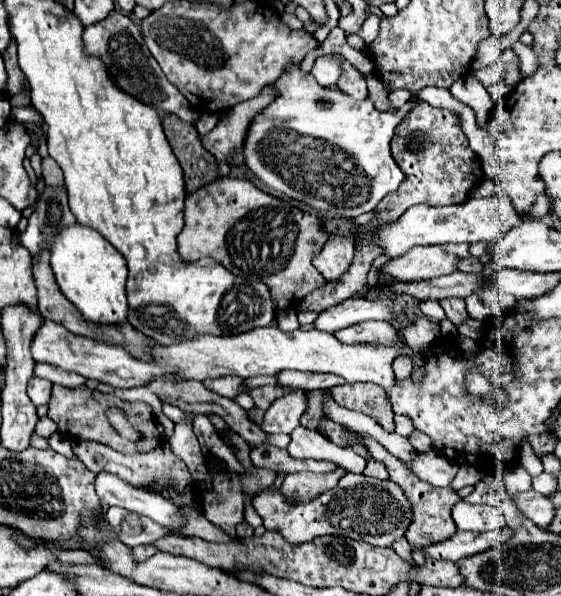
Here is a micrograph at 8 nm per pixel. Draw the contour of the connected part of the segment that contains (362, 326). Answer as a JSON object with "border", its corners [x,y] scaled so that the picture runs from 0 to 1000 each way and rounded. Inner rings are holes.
{"border":[[[676,537],[640,540],[629,547],[608,550],[597,560],[597,567],[604,567],[615,577],[633,577],[633,574],[643,574],[643,577],[661,577],[661,574],[693,577],[697,574],[701,577],[711,564],[715,564],[715,557],[704,554],[693,540],[676,540]]]}

